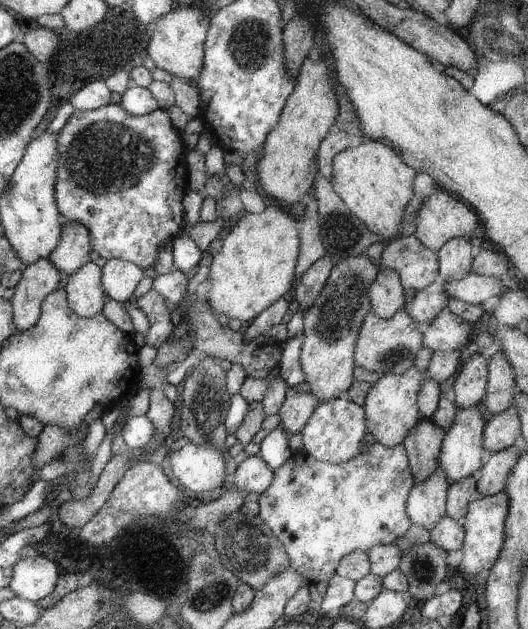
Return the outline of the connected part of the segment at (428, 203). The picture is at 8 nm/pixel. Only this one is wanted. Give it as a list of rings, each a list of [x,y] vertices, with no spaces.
[[[428,190],[422,198],[422,204],[420,204],[420,210],[416,212],[416,230],[414,230],[414,238],[426,246],[428,250],[436,252],[440,250],[440,246],[456,236],[460,238],[468,238],[474,242],[474,228],[478,226],[478,218],[476,218],[476,212],[472,212],[468,206],[464,206],[462,202],[458,202],[456,198],[440,192],[440,190]]]

